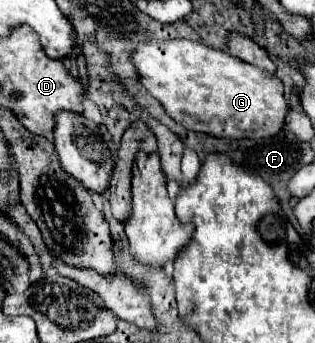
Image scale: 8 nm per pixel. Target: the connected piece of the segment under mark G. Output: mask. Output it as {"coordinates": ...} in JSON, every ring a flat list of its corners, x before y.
{"coordinates":[[170,39,170,41,142,41,130,57,136,67,142,87,160,101,166,113,190,131,208,133,214,137,228,139,260,139,276,135,286,119,288,105,284,99,284,85,278,77,268,77,262,69,232,57,222,49,214,49,188,39]]}

